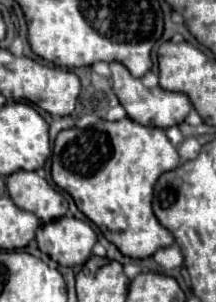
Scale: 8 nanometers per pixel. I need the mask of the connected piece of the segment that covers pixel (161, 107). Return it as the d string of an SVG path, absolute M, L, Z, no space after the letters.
M111 63L111 73L113 73L113 93L119 97L119 103L127 111L127 117L141 123L141 125L169 129L173 125L179 125L187 117L187 113L191 111L191 103L185 93L173 93L173 91L165 91L161 87L155 87L155 89L145 87L151 88L159 85L158 74L152 71L149 71L141 79L137 79L137 77L131 77L131 73L121 63Z

